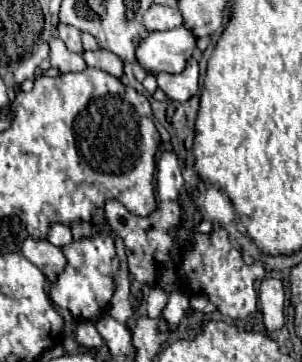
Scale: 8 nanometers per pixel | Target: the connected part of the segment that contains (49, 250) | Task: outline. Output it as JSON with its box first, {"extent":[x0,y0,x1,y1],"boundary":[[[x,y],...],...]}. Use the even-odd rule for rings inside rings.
{"extent":[22,238,66,282],"boundary":[[[26,238],[22,244],[22,254],[28,258],[50,282],[60,274],[60,270],[66,266],[66,258],[60,248],[50,244],[48,240],[36,240]]]}

